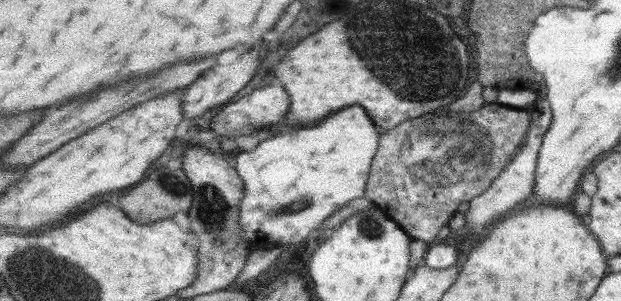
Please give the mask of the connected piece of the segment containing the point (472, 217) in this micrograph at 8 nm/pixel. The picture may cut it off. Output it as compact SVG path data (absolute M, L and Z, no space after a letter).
M540 92L540 94L542 96L539 96L530 106L522 108L529 116L529 127L523 142L490 183L490 186L484 192L468 201L469 207L464 213L466 223L460 230L468 230L473 236L475 234L483 235L494 222L530 196L539 146L541 145L543 134L550 124L552 115L544 92Z

